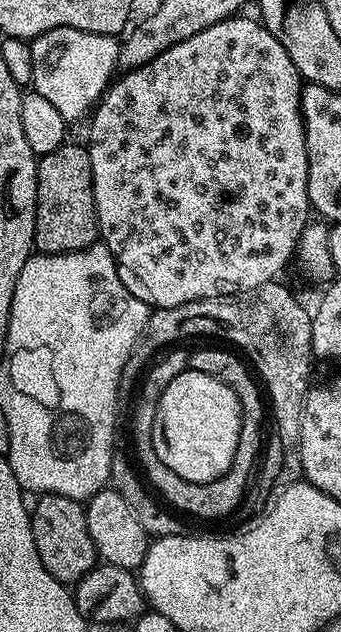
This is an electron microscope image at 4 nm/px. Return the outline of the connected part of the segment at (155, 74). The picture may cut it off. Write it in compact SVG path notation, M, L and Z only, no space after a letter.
M240 18L224 19L218 25L210 25L210 29L202 29L202 33L194 33L194 37L166 49L166 53L154 57L154 61L136 67L133 71L123 72L100 96L90 115L92 124L88 127L86 146L94 177L94 205L100 226L99 238L116 258L116 268L128 292L152 309L177 307L199 299L241 295L243 291L253 291L258 289L258 285L273 282L279 276L276 274L288 262L293 262L299 237L310 222L306 189L306 133L300 112L300 74L294 61L290 61L290 53L278 45L278 37L270 34L264 24L255 18Z

